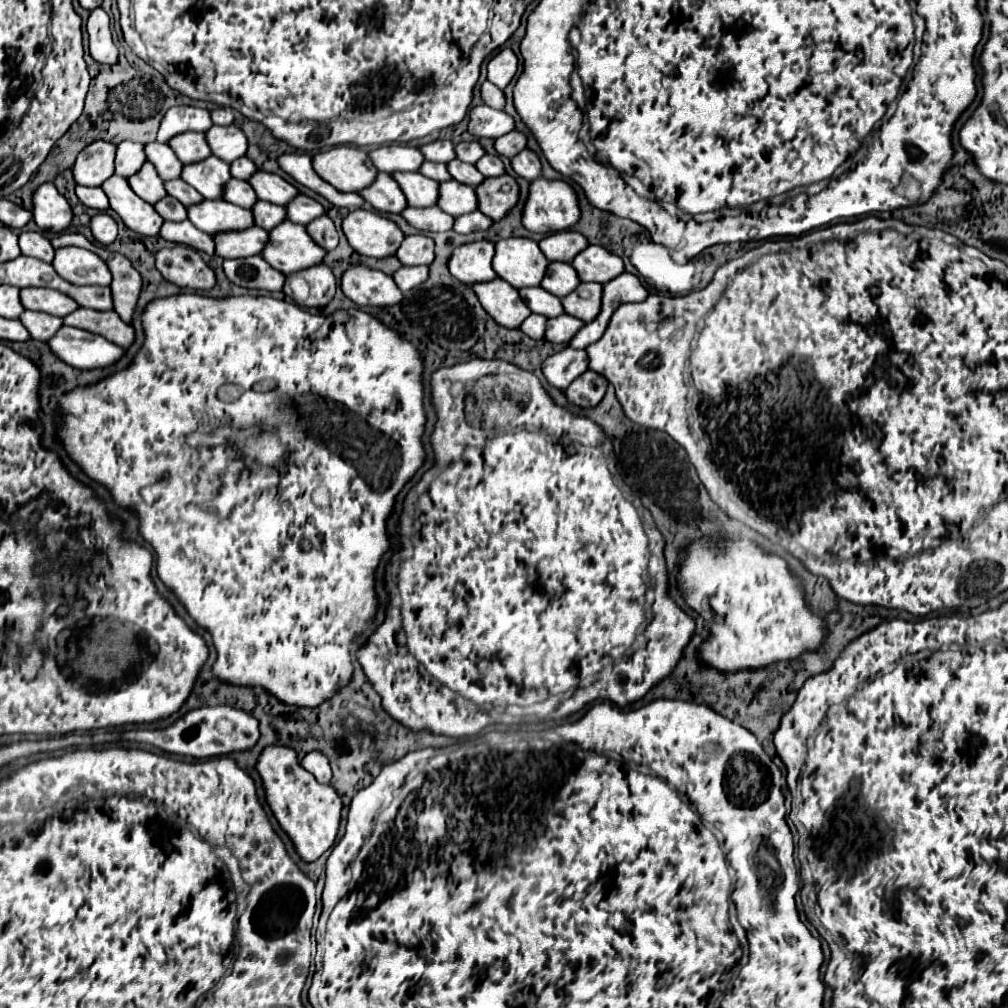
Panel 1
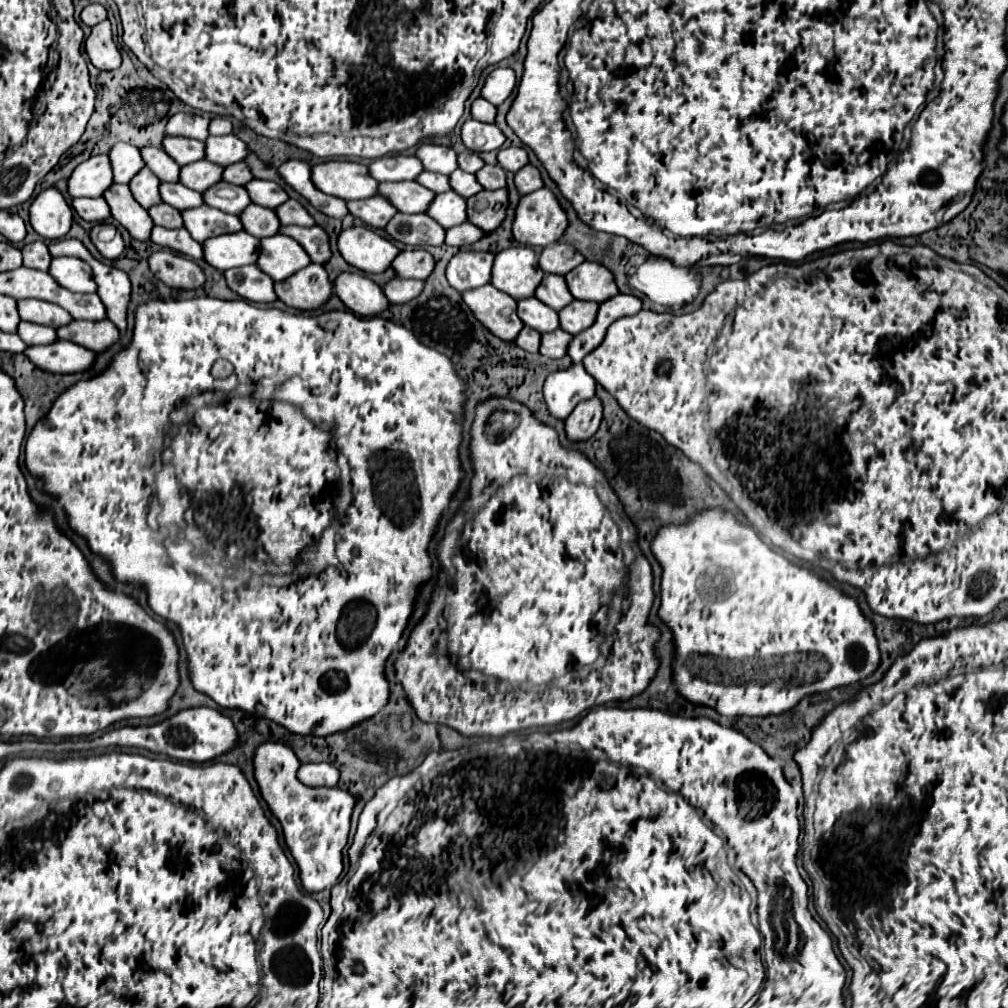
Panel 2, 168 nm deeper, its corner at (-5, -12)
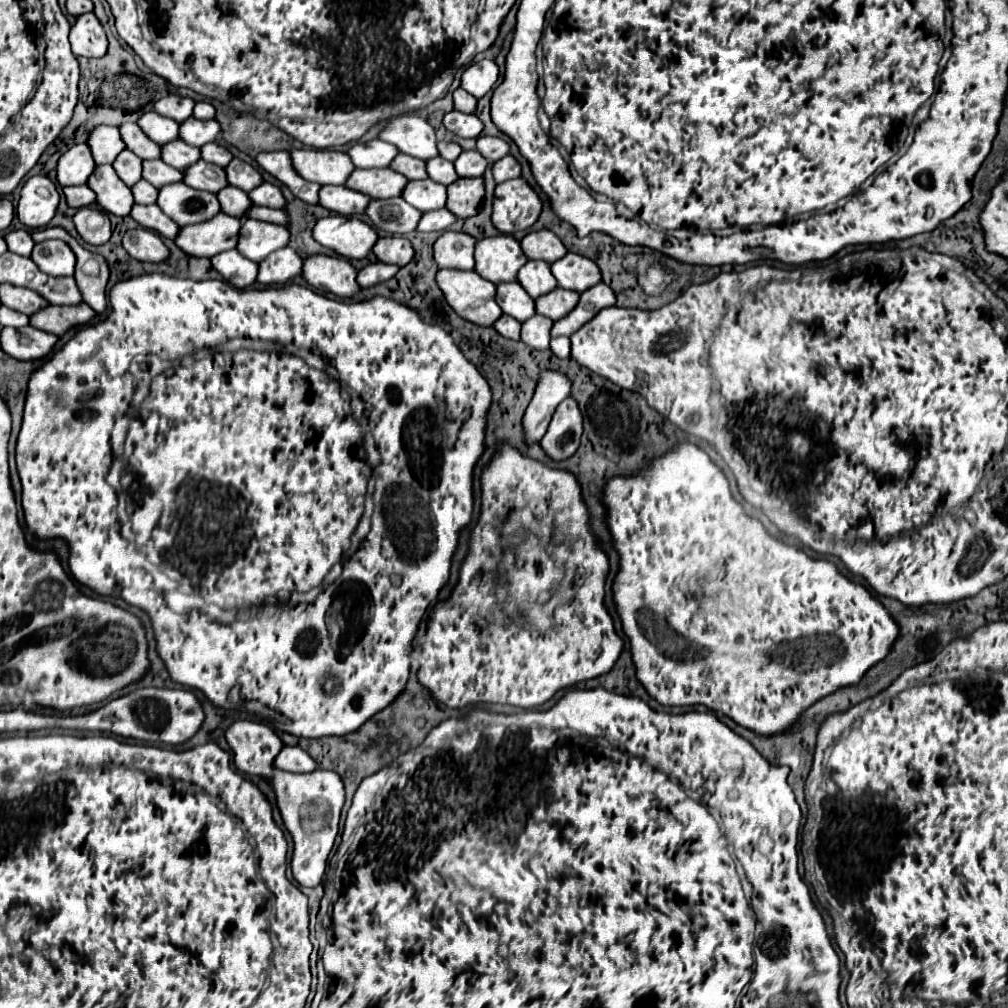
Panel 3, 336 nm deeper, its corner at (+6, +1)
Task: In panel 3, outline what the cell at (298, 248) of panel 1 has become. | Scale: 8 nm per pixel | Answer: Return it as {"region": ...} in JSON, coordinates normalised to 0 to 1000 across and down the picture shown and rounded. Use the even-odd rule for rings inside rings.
{"region":[[[243,218],[239,222],[235,248],[243,256],[259,260],[269,250],[283,246],[285,240],[287,240],[287,228],[283,224],[259,218]]]}

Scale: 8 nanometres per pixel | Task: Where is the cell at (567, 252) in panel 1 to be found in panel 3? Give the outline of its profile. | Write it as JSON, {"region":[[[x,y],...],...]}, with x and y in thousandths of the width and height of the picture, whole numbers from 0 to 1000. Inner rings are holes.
{"region":[[[547,228],[525,230],[517,238],[517,246],[519,246],[519,252],[523,254],[523,258],[539,258],[543,262],[549,262],[551,258],[555,258],[563,252],[559,240]]]}

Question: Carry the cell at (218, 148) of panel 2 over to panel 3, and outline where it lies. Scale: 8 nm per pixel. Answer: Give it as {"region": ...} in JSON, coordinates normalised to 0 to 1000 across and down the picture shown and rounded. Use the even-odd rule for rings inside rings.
{"region":[[[188,115],[188,119],[184,119],[178,127],[180,127],[178,137],[195,147],[215,139],[215,133],[219,131],[219,125],[215,119],[195,119],[193,115]]]}

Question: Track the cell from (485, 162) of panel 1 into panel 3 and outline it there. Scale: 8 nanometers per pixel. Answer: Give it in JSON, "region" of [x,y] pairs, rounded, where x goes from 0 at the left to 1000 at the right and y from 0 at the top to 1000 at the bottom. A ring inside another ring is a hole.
{"region":[[[463,149],[457,151],[457,155],[449,161],[449,165],[457,177],[471,177],[471,175],[479,175],[483,167],[483,159],[473,149]]]}

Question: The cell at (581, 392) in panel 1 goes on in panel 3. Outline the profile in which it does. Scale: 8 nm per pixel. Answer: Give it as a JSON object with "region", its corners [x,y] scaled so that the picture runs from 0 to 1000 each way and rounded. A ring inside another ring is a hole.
{"region":[[[561,395],[553,403],[553,407],[549,411],[549,417],[543,425],[543,431],[535,438],[539,448],[547,456],[559,458],[559,456],[566,454],[572,448],[576,429],[578,429],[576,417],[578,417],[576,409],[574,409],[568,395]]]}

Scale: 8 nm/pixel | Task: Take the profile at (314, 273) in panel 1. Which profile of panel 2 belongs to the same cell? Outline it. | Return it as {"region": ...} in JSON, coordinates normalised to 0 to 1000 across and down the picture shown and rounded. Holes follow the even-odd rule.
{"region":[[[308,261],[292,275],[274,281],[272,287],[278,299],[298,309],[313,309],[315,305],[323,303],[329,293],[329,281],[325,277],[325,271],[319,263],[313,261]]]}

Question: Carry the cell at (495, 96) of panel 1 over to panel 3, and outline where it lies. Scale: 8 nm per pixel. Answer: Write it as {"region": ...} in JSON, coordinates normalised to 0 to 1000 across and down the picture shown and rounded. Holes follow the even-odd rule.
{"region":[[[453,87],[449,91],[449,99],[451,99],[451,109],[455,111],[461,111],[461,113],[467,113],[473,105],[473,97],[467,95],[465,91],[461,91],[459,87]]]}

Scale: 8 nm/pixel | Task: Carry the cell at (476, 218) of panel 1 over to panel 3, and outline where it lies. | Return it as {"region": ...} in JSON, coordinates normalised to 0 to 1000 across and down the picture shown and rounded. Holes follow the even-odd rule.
{"region":[[[438,206],[438,208],[430,208],[430,210],[420,210],[416,222],[414,222],[414,228],[416,230],[432,230],[432,228],[443,228],[453,216],[443,208],[443,206]]]}

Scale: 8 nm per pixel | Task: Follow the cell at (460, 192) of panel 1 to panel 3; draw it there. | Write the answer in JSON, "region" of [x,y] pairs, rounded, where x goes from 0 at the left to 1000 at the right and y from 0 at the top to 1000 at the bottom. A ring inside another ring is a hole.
{"region":[[[428,177],[422,179],[408,179],[398,190],[398,196],[406,200],[410,206],[416,206],[418,210],[436,208],[441,206],[443,187],[439,183],[430,181]]]}

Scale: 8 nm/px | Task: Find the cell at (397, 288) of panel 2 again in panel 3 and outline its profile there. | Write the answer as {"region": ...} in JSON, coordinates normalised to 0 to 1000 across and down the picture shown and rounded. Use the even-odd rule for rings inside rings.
{"region":[[[370,260],[370,262],[364,262],[362,266],[358,266],[354,270],[354,280],[356,280],[358,286],[366,286],[366,284],[372,284],[376,280],[382,280],[382,278],[390,276],[394,272],[394,268],[396,268],[396,264]]]}

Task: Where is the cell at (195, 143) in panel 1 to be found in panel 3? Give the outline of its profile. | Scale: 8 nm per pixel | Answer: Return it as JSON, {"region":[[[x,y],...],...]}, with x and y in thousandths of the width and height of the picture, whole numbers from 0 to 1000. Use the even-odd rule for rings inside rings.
{"region":[[[154,109],[144,111],[136,123],[156,143],[166,143],[178,135],[178,123],[170,117],[156,113]]]}

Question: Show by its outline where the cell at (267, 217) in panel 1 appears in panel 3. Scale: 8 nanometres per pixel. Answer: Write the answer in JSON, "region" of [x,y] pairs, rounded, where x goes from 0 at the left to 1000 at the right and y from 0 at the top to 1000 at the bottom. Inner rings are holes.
{"region":[[[223,185],[219,188],[219,192],[215,192],[215,196],[219,200],[219,208],[227,214],[233,214],[233,216],[239,216],[245,210],[245,206],[249,204],[247,194],[233,185]]]}

